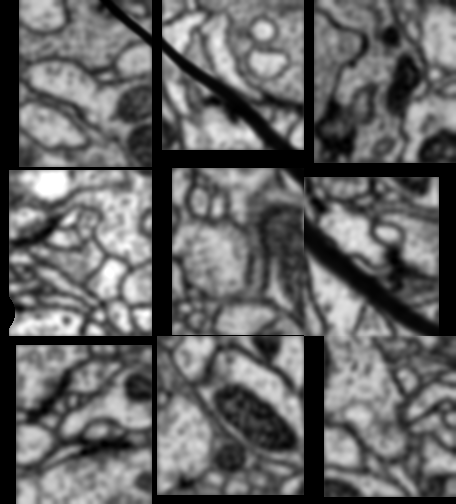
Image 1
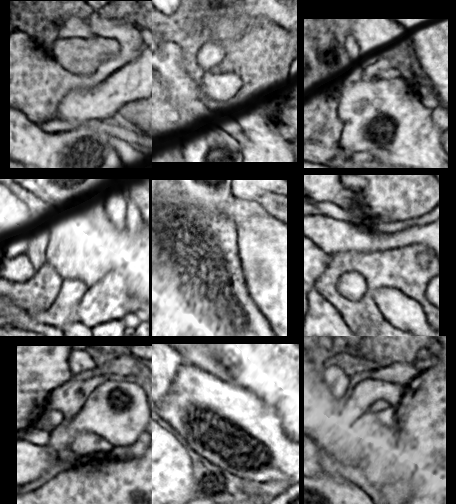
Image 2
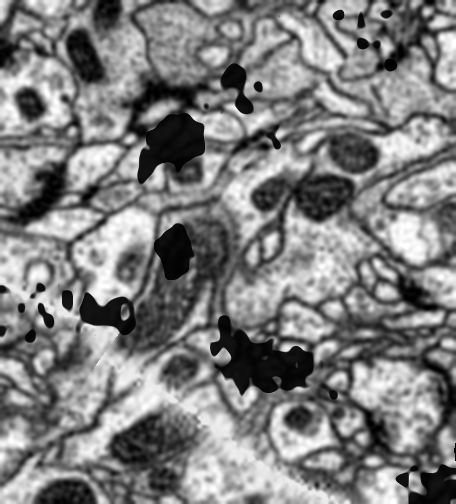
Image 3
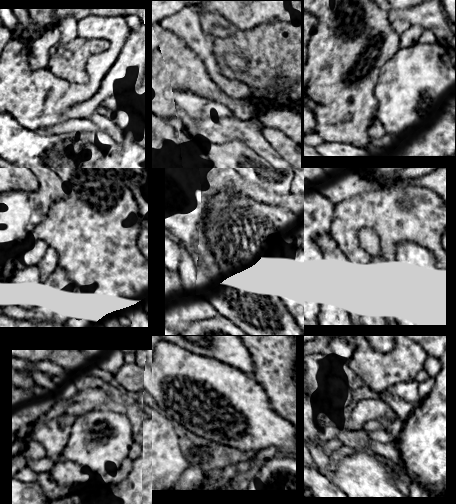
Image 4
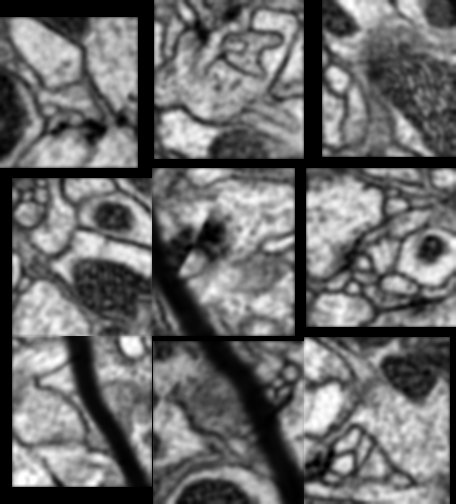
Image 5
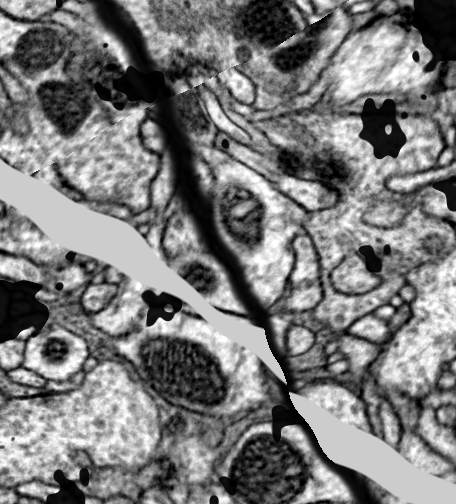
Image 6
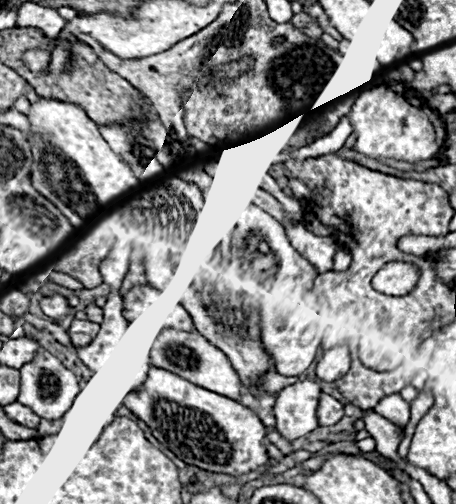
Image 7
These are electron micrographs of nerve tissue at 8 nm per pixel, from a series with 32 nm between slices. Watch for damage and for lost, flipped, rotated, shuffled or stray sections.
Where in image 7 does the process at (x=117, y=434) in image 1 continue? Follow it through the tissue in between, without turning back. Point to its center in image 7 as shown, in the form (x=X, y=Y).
(x=17, y=413)

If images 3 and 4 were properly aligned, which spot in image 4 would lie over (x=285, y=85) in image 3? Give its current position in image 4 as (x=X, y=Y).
(x=162, y=102)

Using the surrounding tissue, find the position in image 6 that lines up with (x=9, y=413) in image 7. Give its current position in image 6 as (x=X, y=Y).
(x=13, y=376)

